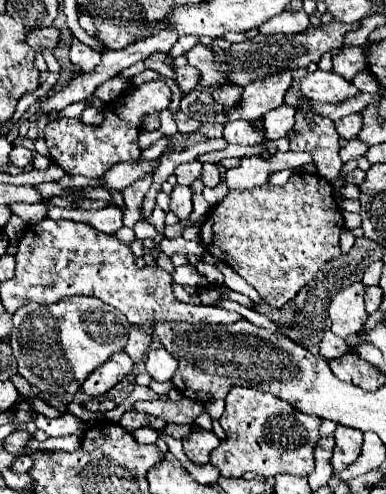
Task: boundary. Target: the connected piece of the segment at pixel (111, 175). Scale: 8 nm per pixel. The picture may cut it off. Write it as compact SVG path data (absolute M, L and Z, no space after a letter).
M159 160L155 162L123 162L123 164L115 164L109 172L105 172L103 182L107 188L115 188L115 190L125 190L125 186L133 184L133 180L141 178L143 174L147 174L149 170L153 170L153 166L159 166Z

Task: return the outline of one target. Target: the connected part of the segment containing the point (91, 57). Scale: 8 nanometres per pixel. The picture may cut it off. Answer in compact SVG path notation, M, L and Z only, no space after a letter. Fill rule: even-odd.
M73 38L71 42L71 50L69 50L69 58L73 64L79 64L85 70L93 70L93 66L97 66L101 62L101 54L93 48L89 48L87 44L79 42L77 38Z

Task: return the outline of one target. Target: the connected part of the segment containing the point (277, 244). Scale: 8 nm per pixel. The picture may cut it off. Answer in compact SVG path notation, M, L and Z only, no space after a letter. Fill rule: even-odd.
M295 172L285 186L263 184L249 190L229 190L223 202L219 202L201 224L201 244L207 252L221 258L239 276L243 276L259 292L263 302L273 308L281 308L315 278L327 260L341 256L339 234L343 224L345 222L331 184L317 174Z

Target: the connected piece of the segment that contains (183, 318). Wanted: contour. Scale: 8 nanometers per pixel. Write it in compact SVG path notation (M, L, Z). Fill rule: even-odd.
M41 220L25 230L15 256L15 278L1 282L1 302L5 310L15 312L27 302L53 304L65 296L95 296L115 306L127 316L129 324L149 322L189 322L189 324L229 324L243 316L213 306L181 304L173 294L171 274L159 266L137 268L137 258L127 244L115 236L103 234L89 224L73 220Z

